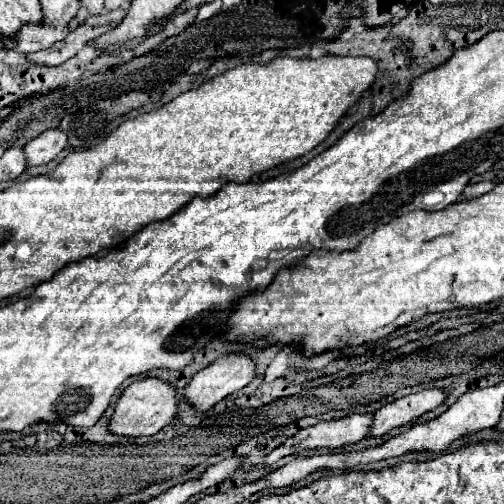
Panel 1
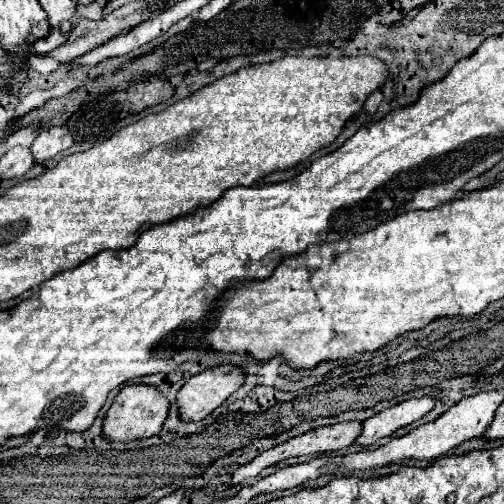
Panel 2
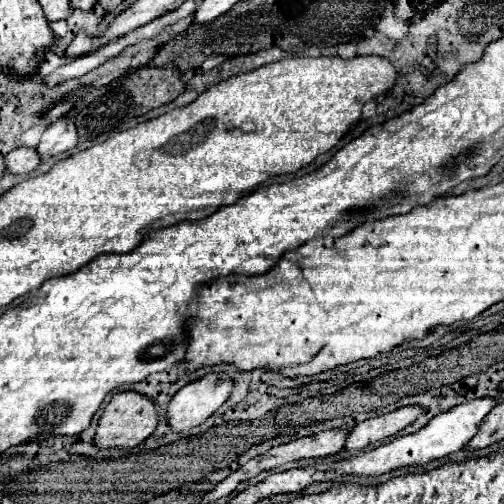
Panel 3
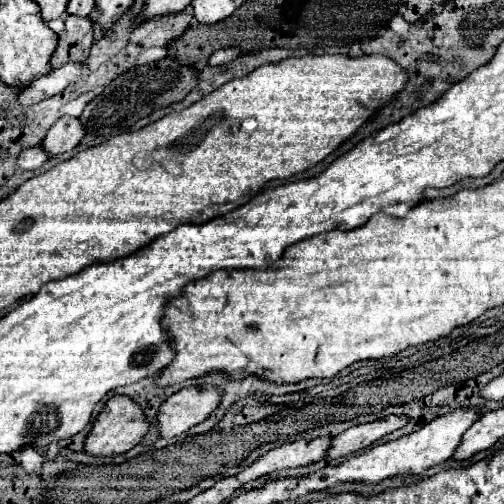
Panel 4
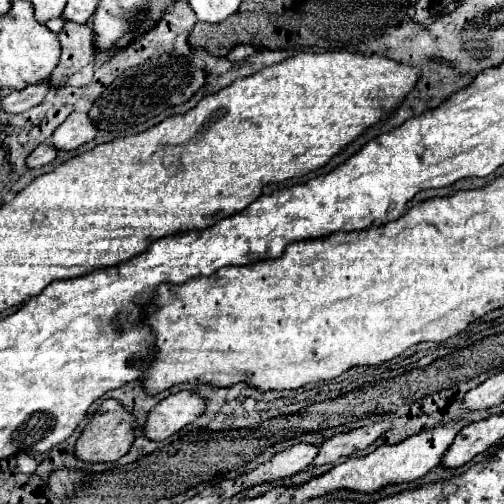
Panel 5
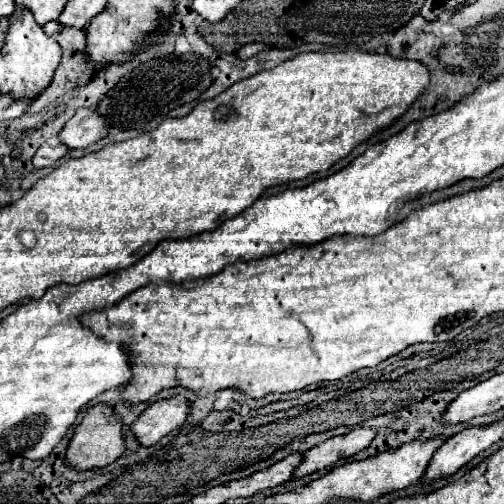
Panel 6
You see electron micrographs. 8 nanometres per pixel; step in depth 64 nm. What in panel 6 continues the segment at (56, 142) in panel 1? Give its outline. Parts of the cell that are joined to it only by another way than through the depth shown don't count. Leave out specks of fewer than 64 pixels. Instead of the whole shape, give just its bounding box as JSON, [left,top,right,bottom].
[58,108,108,148]

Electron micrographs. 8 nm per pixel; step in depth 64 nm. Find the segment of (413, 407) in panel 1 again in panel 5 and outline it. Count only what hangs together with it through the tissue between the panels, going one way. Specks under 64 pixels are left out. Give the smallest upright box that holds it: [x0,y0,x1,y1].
[314,420,392,466]

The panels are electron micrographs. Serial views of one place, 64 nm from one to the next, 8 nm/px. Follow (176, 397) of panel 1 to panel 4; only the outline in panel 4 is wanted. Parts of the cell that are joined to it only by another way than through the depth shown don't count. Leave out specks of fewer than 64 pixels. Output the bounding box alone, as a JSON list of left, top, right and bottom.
[86,396,150,456]

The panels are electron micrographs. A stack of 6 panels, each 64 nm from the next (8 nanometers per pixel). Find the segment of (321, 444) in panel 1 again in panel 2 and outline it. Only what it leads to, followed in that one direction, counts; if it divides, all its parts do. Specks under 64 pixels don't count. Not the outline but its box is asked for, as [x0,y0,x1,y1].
[230,420,362,484]

